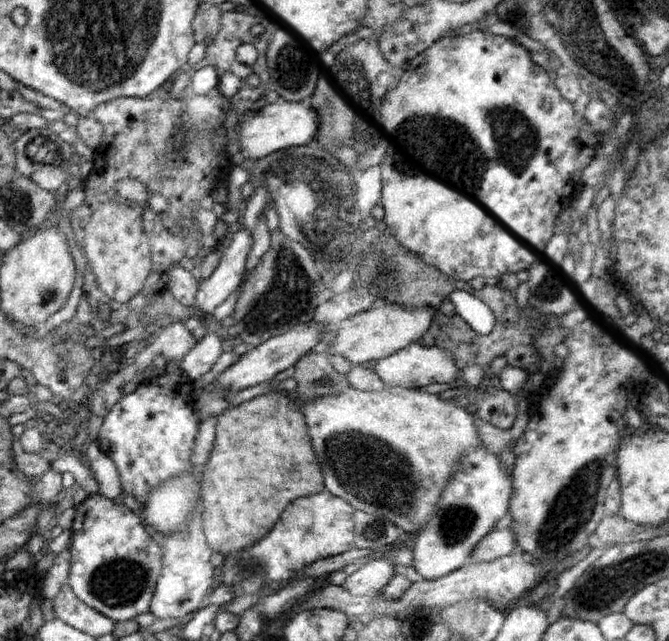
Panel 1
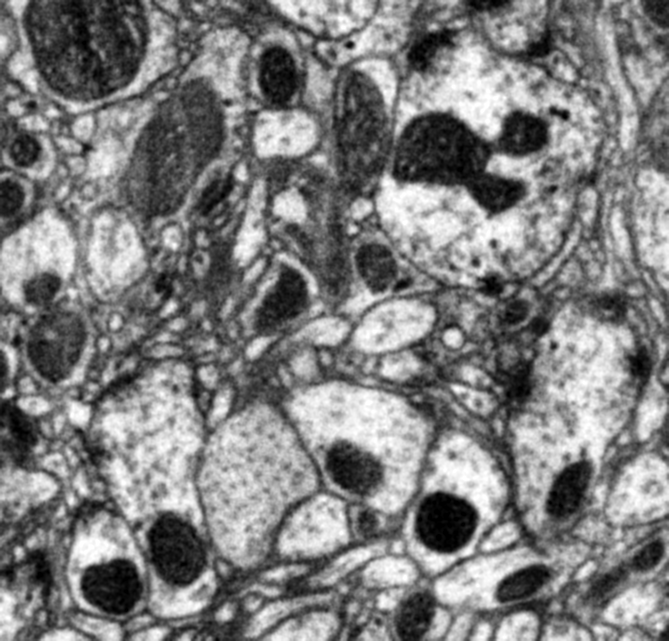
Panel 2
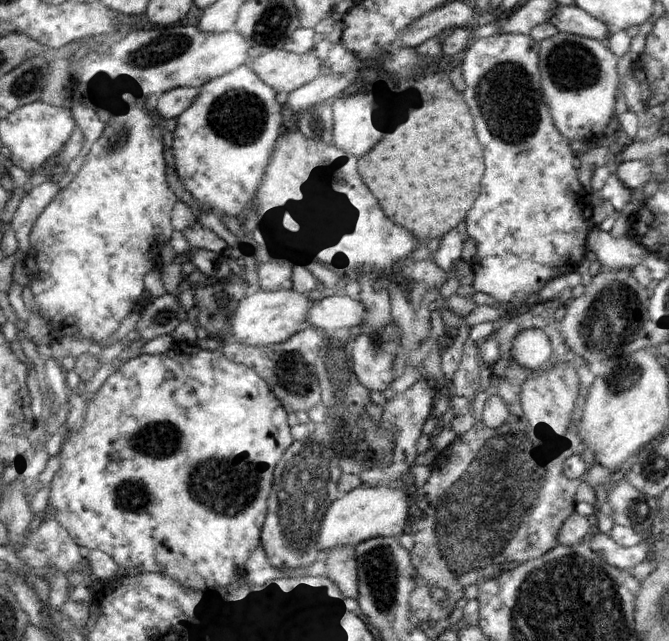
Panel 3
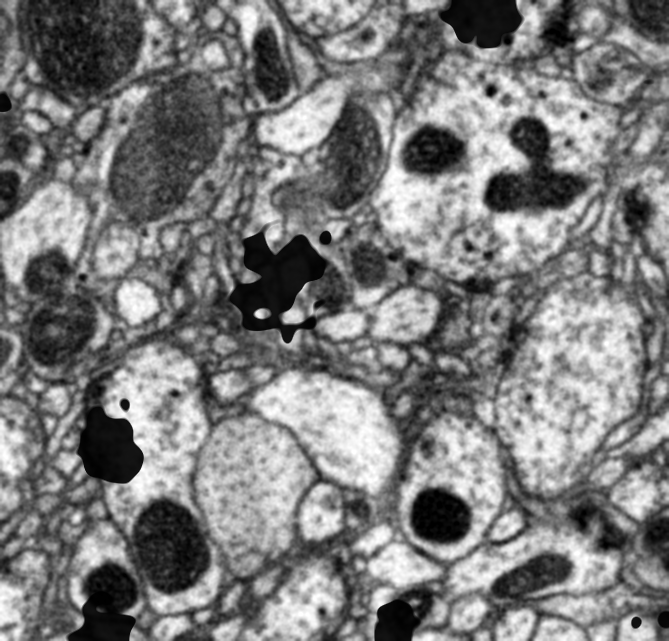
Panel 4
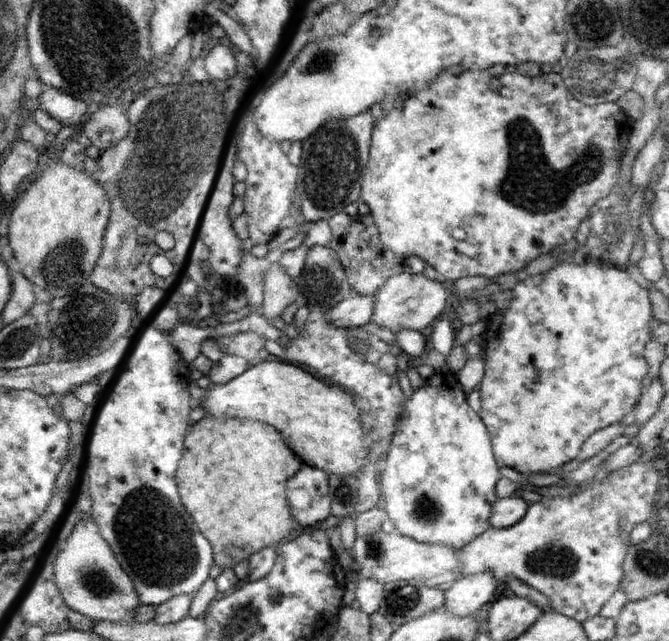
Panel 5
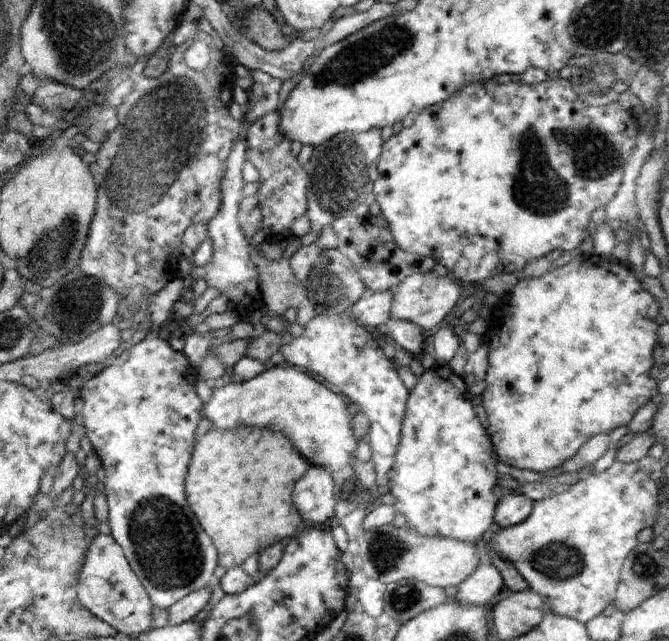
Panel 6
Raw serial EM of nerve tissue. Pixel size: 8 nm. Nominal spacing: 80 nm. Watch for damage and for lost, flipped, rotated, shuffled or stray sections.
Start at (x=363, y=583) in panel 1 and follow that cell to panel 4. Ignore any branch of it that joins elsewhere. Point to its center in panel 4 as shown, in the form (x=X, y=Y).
(x=398, y=564)

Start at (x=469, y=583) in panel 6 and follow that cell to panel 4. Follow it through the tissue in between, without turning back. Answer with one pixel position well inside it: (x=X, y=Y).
(x=468, y=615)

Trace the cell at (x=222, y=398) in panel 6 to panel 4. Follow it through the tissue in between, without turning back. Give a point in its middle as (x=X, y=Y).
(x=346, y=427)

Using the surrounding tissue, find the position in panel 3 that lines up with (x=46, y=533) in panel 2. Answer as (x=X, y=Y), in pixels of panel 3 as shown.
(x=634, y=124)

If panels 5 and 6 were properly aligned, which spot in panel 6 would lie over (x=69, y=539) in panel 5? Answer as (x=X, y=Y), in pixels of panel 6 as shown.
(x=86, y=547)

